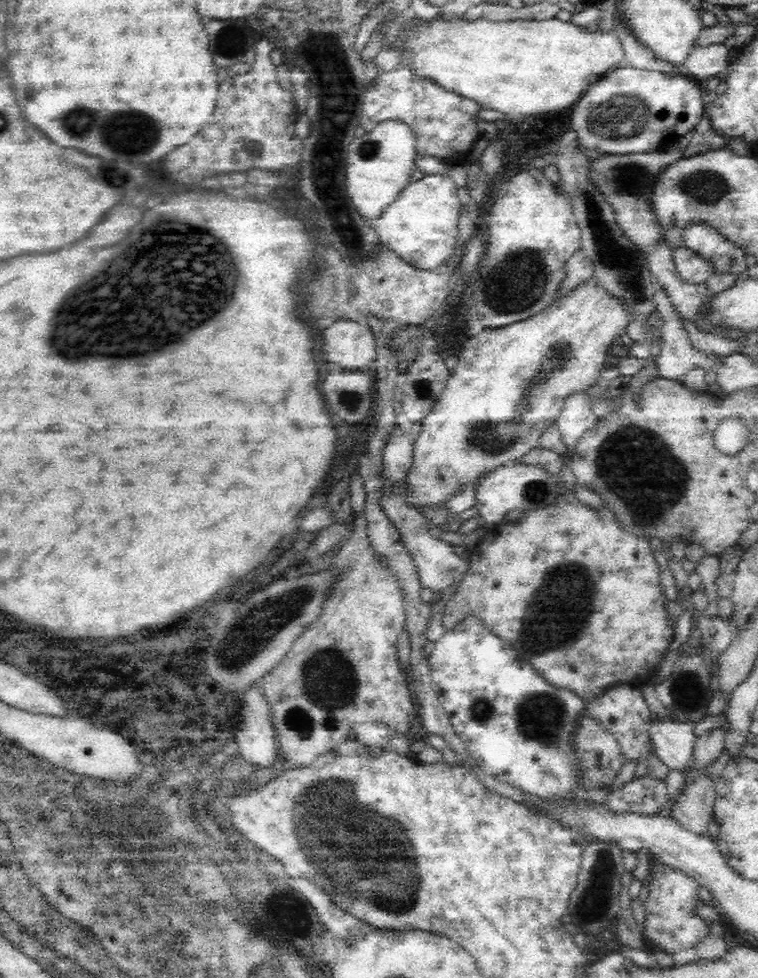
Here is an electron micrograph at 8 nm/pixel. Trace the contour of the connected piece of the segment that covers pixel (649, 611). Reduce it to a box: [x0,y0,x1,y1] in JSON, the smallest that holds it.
[442,499,674,700]

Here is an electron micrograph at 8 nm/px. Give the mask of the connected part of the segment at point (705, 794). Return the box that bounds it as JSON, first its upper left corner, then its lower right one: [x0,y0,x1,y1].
[670,775,715,834]

